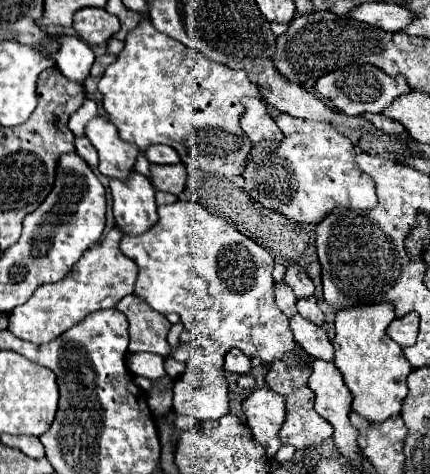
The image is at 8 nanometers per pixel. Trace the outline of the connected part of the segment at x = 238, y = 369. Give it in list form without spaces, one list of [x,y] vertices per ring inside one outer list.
[[[230,349],[224,357],[224,369],[230,371],[230,373],[238,373],[238,375],[244,375],[248,373],[252,367],[250,363],[250,357],[246,357],[242,351],[238,349]]]

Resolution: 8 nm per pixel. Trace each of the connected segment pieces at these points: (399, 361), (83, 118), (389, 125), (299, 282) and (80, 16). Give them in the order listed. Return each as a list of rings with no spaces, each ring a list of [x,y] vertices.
[[[378,303],[366,307],[342,307],[336,311],[334,319],[334,363],[340,369],[346,387],[354,395],[352,409],[374,423],[398,415],[402,399],[408,393],[406,377],[410,373],[410,363],[404,357],[402,347],[386,335],[394,317],[394,307],[390,307],[390,303]]]
[[[84,97],[82,107],[80,107],[80,109],[70,117],[70,121],[68,121],[70,131],[74,131],[76,137],[85,135],[86,124],[94,118],[96,114],[97,104],[93,100],[88,99],[88,97]]]
[[[366,113],[364,117],[366,117],[368,123],[372,123],[374,127],[378,127],[378,131],[382,131],[382,133],[398,135],[398,133],[404,131],[402,123],[398,123],[398,121],[394,121],[394,119],[388,119],[386,115],[372,115],[372,113]]]
[[[288,267],[284,281],[286,281],[286,285],[290,285],[290,289],[294,291],[294,295],[296,295],[298,299],[302,299],[302,297],[312,297],[312,295],[314,295],[314,283],[312,283],[310,277],[308,277],[302,269],[298,269],[298,267]]]
[[[80,9],[74,15],[72,27],[88,45],[104,45],[116,35],[120,21],[106,9]]]

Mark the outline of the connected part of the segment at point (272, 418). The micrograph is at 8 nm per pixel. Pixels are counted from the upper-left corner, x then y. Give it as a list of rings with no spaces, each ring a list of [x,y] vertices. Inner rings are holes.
[[[268,387],[256,389],[244,401],[244,413],[246,413],[246,425],[250,427],[254,439],[264,443],[268,453],[274,457],[274,453],[280,449],[278,431],[286,417],[284,397]]]

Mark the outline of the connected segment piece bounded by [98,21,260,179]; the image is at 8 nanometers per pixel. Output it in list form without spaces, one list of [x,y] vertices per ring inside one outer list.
[[[142,21],[128,33],[118,61],[104,71],[98,89],[104,95],[108,119],[118,127],[120,137],[140,150],[134,169],[148,179],[150,163],[144,151],[152,143],[170,143],[170,135],[180,135],[182,161],[188,167],[226,175],[228,179],[242,173],[252,143],[242,135],[238,123],[244,113],[240,97],[260,95],[246,71],[234,71],[210,61],[202,53],[156,31],[152,23]]]

